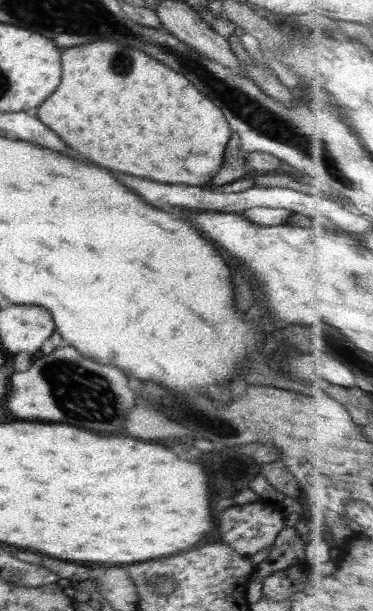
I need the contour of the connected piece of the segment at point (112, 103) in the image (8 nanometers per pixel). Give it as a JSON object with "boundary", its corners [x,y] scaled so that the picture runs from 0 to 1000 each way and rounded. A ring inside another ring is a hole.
{"boundary":[[[247,69],[166,85],[166,134],[150,151],[107,170],[102,193],[139,209],[188,242],[225,252],[263,272],[338,282],[445,301],[542,304],[595,272],[595,255],[622,213],[547,154],[536,154],[493,124],[424,105],[370,82],[314,69]]]}

